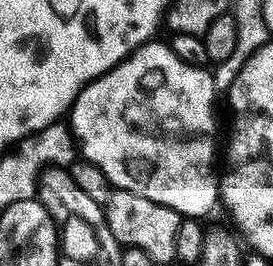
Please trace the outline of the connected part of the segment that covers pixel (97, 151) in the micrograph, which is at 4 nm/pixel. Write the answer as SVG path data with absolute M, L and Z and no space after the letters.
M148 42L136 48L134 52L127 55L120 64L113 66L103 76L91 80L81 90L81 94L76 98L75 104L69 113L69 127L74 143L77 145L77 152L82 159L93 162L103 171L105 178L119 190L132 192L141 198L149 198L149 202L161 202L161 206L169 206L177 210L184 218L203 218L203 215L210 210L214 204L218 205L221 200L221 180L215 176L215 91L214 75L207 68L198 68L192 64L181 62L177 54L166 43L155 44Z

